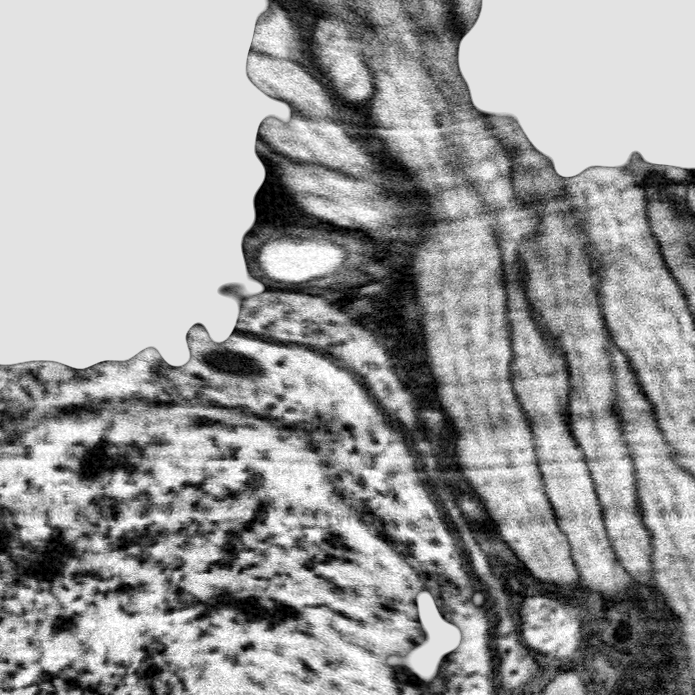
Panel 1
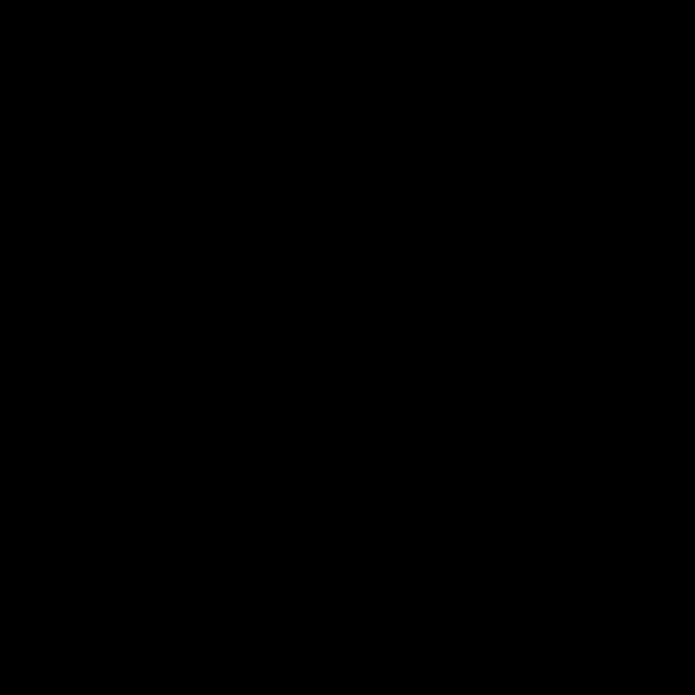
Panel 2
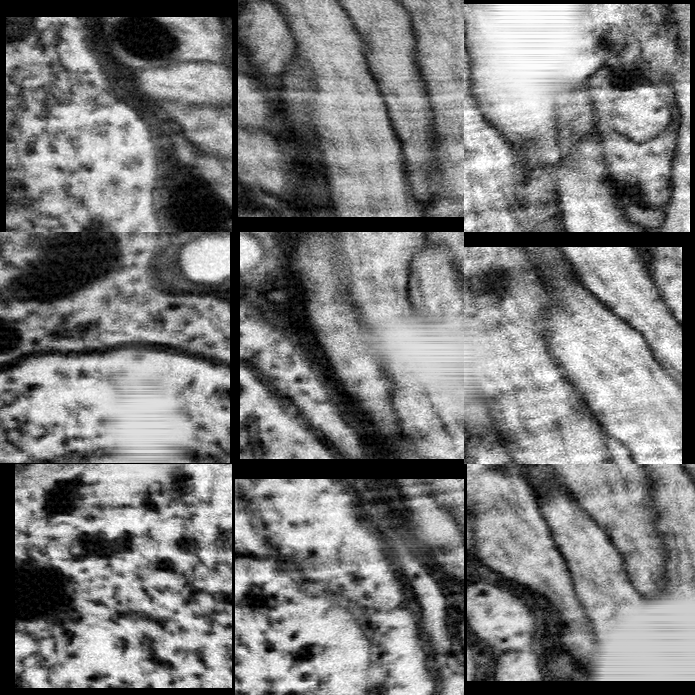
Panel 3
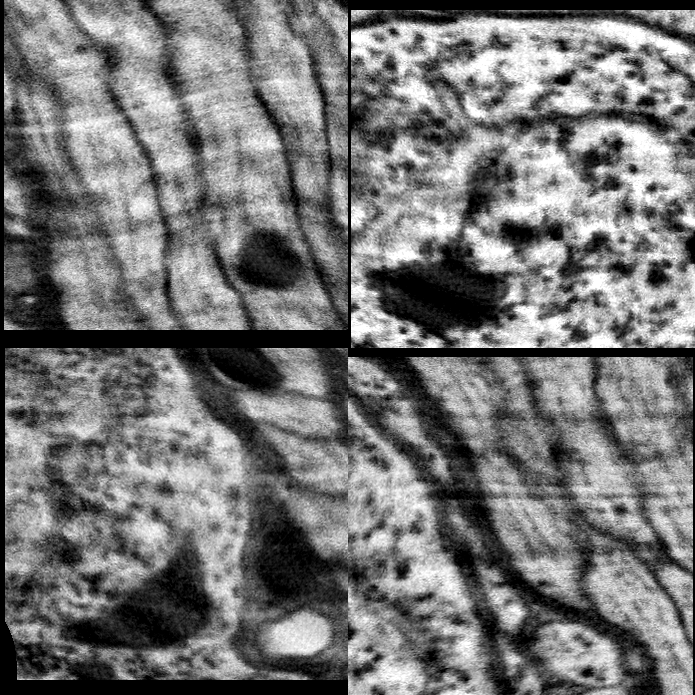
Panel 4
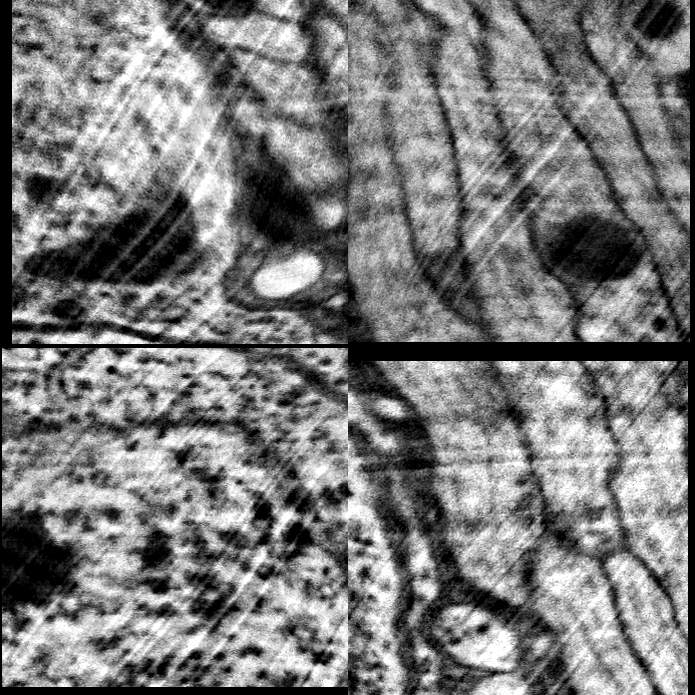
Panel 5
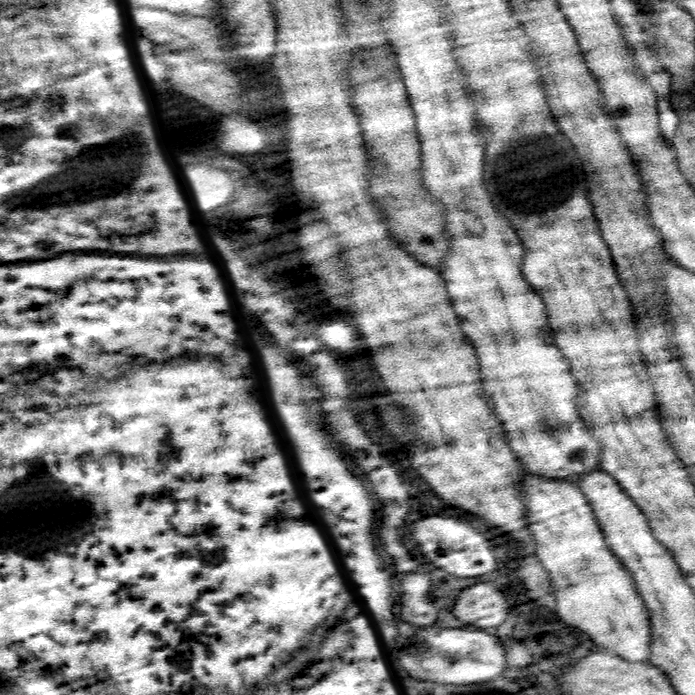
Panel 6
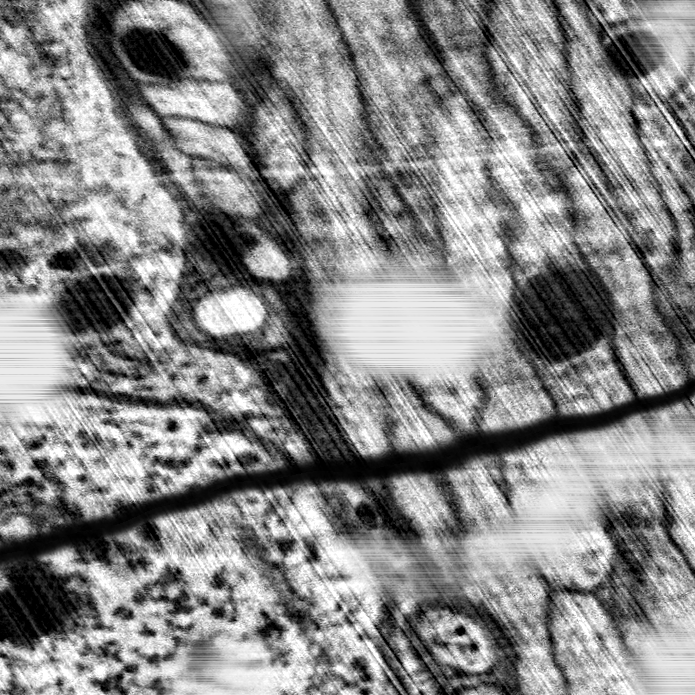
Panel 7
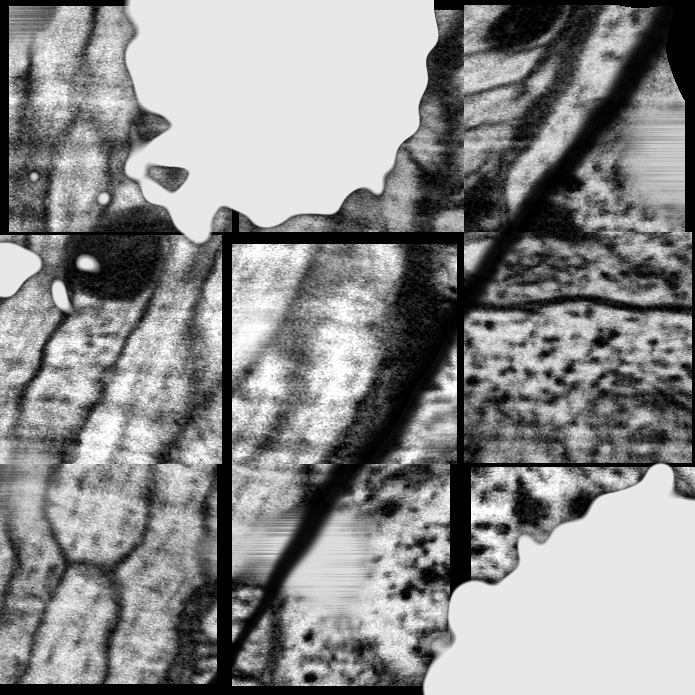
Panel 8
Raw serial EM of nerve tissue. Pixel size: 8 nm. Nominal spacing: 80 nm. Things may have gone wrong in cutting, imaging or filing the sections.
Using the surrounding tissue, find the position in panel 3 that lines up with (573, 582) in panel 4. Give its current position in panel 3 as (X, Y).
(477, 544)

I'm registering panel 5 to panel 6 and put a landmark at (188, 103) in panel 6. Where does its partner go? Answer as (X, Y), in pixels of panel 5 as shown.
(276, 174)

